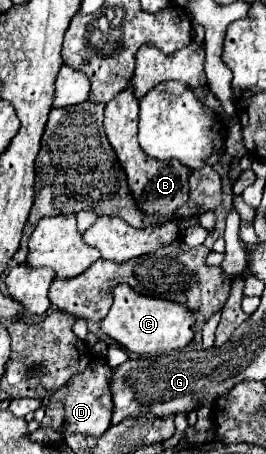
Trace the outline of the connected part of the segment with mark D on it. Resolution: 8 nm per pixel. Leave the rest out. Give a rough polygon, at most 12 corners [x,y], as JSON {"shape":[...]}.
{"shape":[[90,354],[48,400],[42,426],[100,436],[112,420],[112,368]]}

